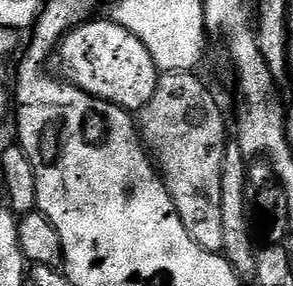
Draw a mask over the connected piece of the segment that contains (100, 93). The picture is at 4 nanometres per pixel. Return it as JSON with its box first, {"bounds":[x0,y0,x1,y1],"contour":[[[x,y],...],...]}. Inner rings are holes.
{"bounds":[59,18,159,114],"contour":[[[112,18],[97,19],[90,19],[65,33],[59,45],[60,75],[95,98],[111,102],[130,114],[140,113],[157,89],[159,73],[155,58],[151,58],[151,50],[147,50],[131,30],[123,30]]]}

